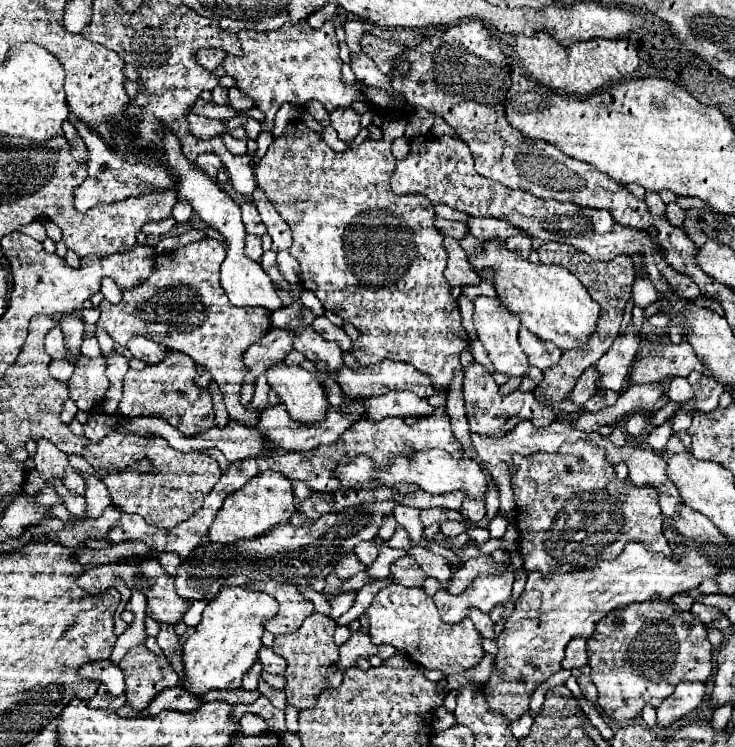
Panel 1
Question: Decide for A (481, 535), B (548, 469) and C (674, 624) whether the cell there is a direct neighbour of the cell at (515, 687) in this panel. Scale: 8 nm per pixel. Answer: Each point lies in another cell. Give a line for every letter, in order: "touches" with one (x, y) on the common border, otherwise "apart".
A: apart
B: touches (606, 560)
C: touches (624, 606)

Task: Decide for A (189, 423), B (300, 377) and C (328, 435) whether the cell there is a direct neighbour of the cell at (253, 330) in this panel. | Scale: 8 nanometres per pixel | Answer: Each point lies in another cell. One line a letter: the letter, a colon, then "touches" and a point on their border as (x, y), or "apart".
A: touches (186, 355)
B: apart
C: touches (258, 417)

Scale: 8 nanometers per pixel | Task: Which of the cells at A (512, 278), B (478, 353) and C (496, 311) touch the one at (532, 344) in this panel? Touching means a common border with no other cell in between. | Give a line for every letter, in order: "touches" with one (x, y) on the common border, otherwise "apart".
A: touches (540, 338)
B: apart
C: touches (521, 347)

